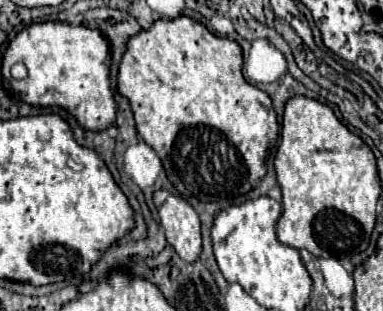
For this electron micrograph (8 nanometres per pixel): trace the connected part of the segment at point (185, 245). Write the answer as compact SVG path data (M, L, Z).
M164 189L154 193L154 203L166 233L166 241L186 263L194 263L202 253L198 213L182 197L170 195Z

